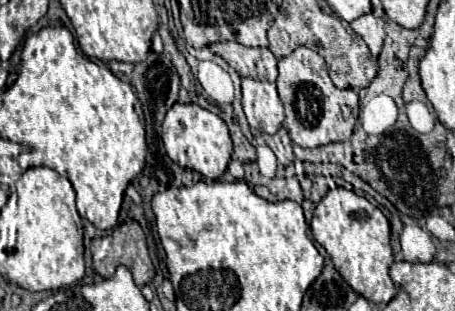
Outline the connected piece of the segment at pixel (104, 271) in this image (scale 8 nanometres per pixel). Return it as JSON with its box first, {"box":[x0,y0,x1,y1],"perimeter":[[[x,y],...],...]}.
{"box":[92,221,154,287],"perimeter":[[[136,221],[118,225],[110,235],[92,241],[94,271],[104,279],[112,277],[118,265],[126,265],[138,287],[144,287],[154,277],[154,265],[148,255],[146,237]]]}

